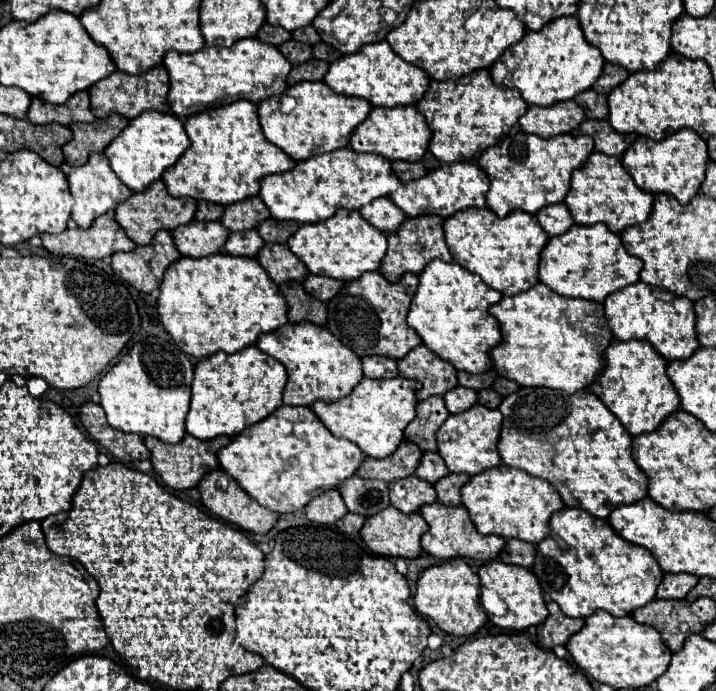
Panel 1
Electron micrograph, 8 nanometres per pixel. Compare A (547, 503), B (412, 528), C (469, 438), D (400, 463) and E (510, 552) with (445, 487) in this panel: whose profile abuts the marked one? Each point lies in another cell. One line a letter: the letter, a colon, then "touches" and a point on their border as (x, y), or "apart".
A: touches (461, 489)
B: apart
C: touches (461, 473)
D: apart
E: apart

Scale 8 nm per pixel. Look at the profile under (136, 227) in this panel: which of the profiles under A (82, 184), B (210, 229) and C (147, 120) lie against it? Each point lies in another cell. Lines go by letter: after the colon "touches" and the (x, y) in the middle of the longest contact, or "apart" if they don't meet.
A: touches (122, 202)
B: touches (182, 225)
C: touches (148, 186)

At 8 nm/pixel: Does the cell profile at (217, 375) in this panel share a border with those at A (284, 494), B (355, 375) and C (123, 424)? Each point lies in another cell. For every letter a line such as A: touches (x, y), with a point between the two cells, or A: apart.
A: touches (258, 422)
B: touches (282, 365)
C: touches (189, 401)

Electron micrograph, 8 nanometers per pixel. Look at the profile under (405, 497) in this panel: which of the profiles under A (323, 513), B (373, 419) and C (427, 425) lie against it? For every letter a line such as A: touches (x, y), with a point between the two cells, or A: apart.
A: apart
B: apart
C: apart

